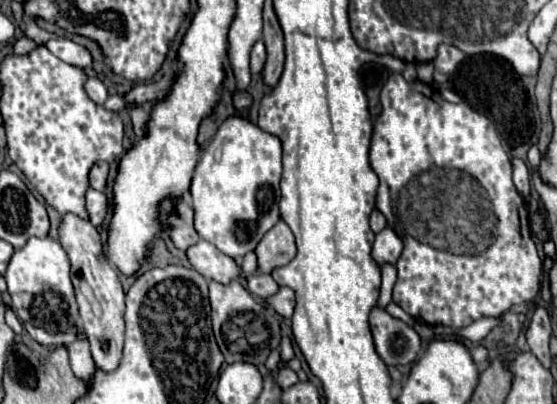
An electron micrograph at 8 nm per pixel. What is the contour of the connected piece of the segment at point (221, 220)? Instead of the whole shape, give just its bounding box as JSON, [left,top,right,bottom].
[191,116,281,258]

